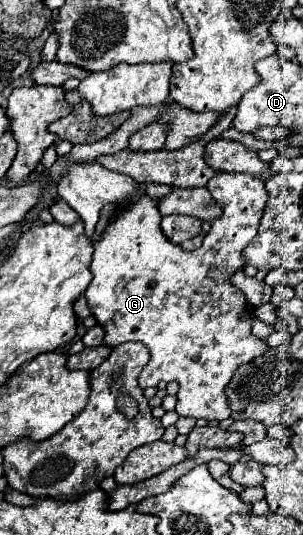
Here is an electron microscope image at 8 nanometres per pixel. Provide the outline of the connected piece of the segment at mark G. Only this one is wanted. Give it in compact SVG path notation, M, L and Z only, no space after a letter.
M74 163L68 173L62 175L58 183L58 195L80 215L86 227L86 235L94 237L98 219L102 215L104 205L114 205L118 213L102 231L102 237L94 241L92 255L92 281L84 293L88 299L88 307L98 323L106 329L104 345L116 347L128 341L140 341L150 349L150 361L138 377L142 389L156 387L160 381L178 381L178 403L176 413L180 417L194 417L206 421L224 421L230 417L230 403L226 399L226 387L242 363L250 363L256 357L264 355L270 347L250 333L250 321L240 319L242 309L248 305L242 291L238 291L230 283L230 275L244 267L242 251L254 239L260 217L264 215L266 205L266 189L264 179L246 173L216 173L206 189L214 197L214 201L222 207L222 215L214 219L214 227L204 237L204 243L196 251L182 251L180 245L170 243L160 229L160 211L156 209L156 201L152 201L134 179L112 173L104 169L100 163Z

